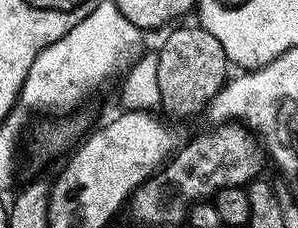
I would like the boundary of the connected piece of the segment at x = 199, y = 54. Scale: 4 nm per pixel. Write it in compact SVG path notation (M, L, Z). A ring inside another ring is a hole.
M200 26L193 28L176 27L168 31L163 45L157 48L157 87L161 89L159 99L162 111L171 116L195 116L206 109L229 79L229 61L220 42Z

